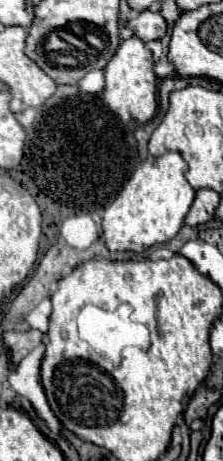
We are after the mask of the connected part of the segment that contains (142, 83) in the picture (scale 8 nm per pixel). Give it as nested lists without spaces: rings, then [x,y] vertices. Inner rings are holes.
[[[130,37],[120,43],[112,59],[108,61],[104,69],[104,91],[102,91],[102,101],[104,105],[118,115],[122,121],[134,119],[136,123],[144,125],[146,121],[152,119],[156,113],[156,85],[158,77],[152,71],[152,53],[144,47],[144,43],[138,37]]]

